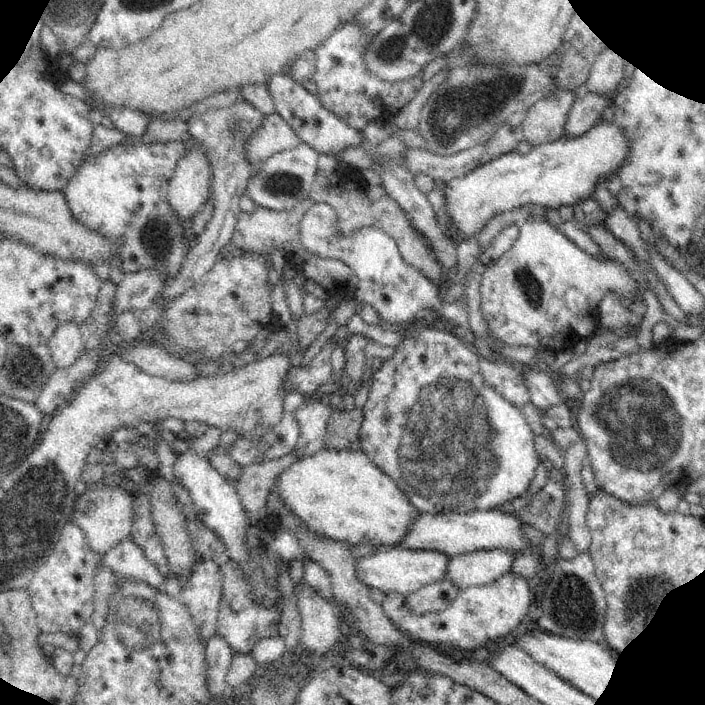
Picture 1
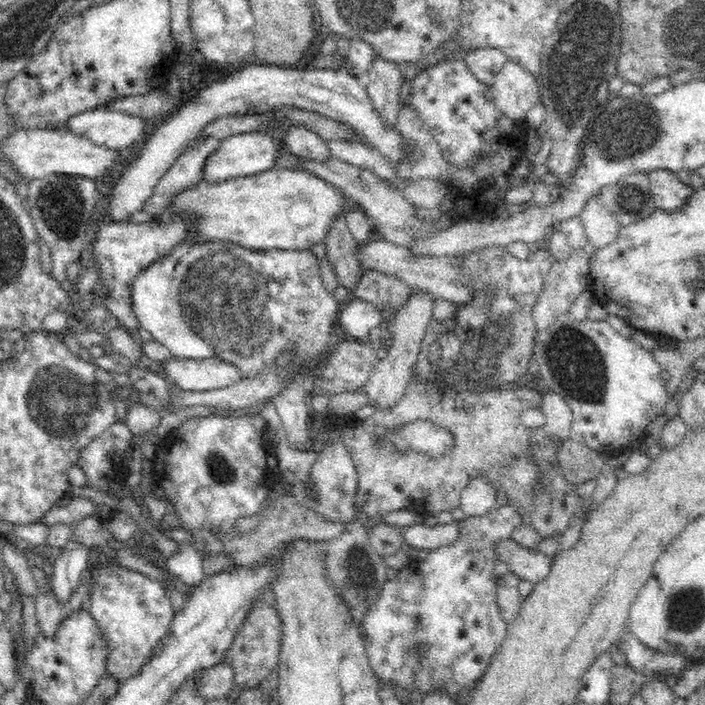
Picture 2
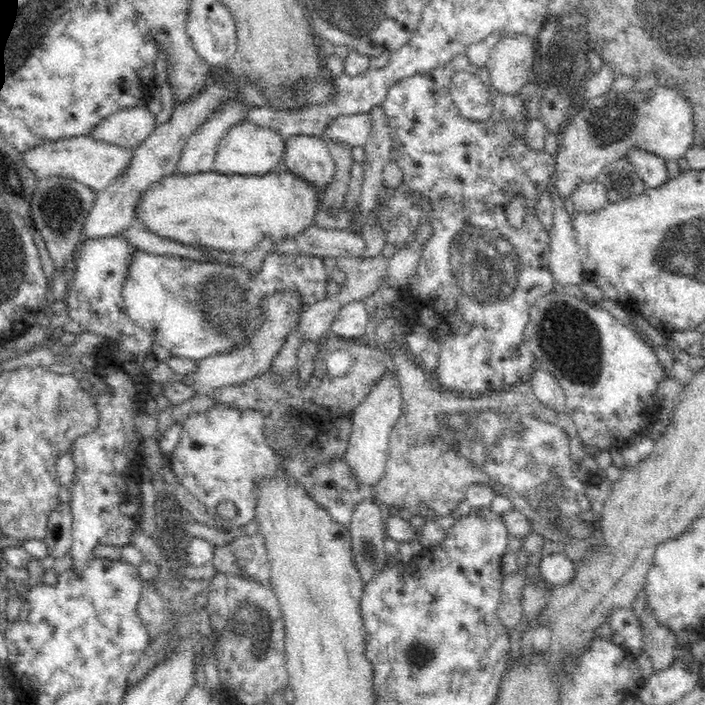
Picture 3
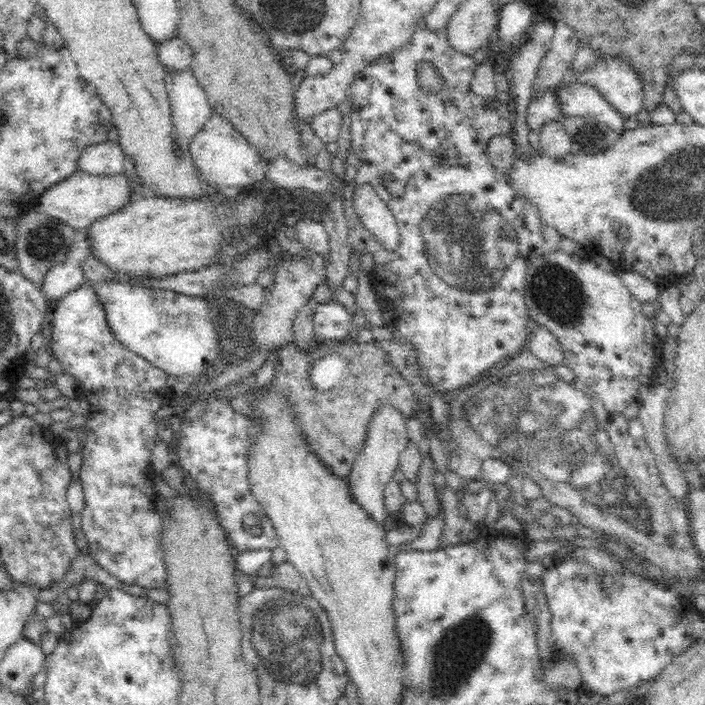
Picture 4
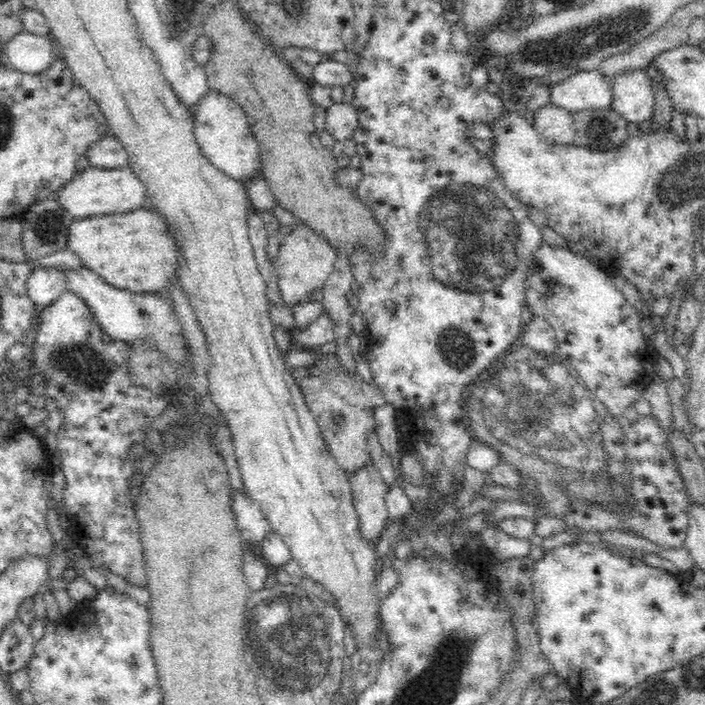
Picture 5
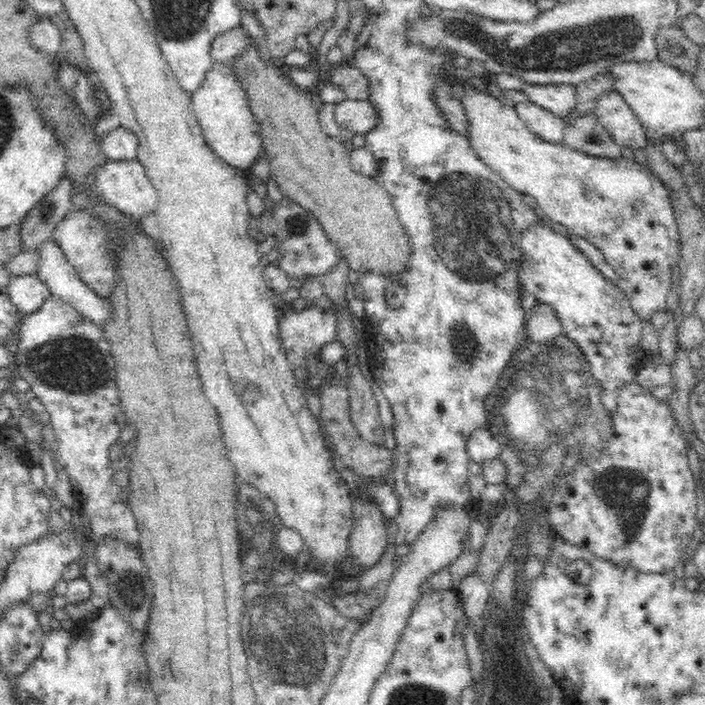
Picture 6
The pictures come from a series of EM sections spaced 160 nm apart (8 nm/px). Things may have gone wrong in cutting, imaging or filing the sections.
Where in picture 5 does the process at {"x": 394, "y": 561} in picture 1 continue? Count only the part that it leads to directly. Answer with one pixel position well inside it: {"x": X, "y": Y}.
{"x": 224, "y": 130}

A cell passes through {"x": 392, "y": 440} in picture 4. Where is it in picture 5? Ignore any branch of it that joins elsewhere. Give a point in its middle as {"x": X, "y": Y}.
{"x": 368, "y": 490}

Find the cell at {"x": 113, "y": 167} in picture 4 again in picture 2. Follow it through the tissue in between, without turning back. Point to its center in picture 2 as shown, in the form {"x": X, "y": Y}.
{"x": 110, "y": 127}

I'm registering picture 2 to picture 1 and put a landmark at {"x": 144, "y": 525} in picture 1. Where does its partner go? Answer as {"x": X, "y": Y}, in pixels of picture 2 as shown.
{"x": 469, "y": 111}

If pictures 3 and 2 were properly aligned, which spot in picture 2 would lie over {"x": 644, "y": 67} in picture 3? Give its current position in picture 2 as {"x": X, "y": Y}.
{"x": 655, "y": 79}

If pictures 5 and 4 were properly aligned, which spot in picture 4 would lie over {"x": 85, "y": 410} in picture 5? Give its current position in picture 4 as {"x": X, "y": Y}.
{"x": 91, "y": 410}

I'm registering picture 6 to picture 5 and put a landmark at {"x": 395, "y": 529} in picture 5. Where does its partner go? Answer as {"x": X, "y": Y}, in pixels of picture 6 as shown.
{"x": 401, "y": 534}

